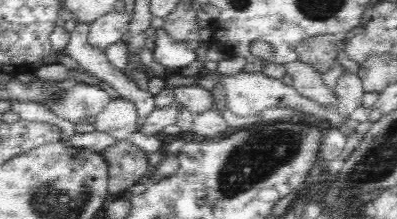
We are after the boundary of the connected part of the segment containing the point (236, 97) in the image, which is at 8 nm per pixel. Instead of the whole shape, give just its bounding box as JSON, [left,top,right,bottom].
[221,73,348,123]

